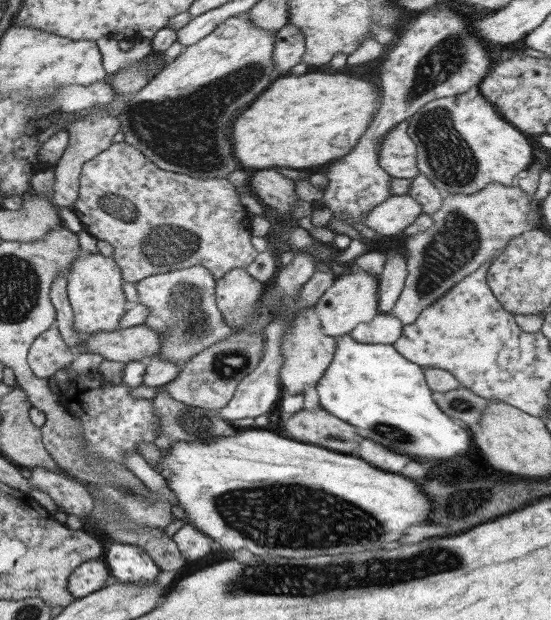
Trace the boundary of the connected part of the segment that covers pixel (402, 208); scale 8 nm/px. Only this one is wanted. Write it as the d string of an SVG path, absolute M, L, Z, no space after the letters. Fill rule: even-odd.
M407 194L392 195L372 207L363 224L379 236L396 236L421 213L420 205Z

